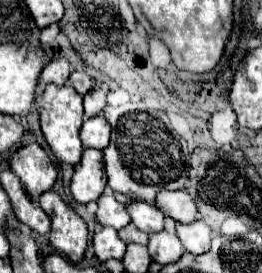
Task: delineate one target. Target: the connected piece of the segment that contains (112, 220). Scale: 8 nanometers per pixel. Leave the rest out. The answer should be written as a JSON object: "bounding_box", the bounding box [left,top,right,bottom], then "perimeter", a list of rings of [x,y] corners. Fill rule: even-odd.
{"bounding_box":[95,192,131,228],"perimeter":[[[105,192],[103,196],[99,196],[97,200],[97,212],[95,212],[95,218],[101,226],[111,226],[111,228],[125,228],[131,220],[129,220],[129,214],[125,210],[123,204],[119,204],[109,192]]]}

